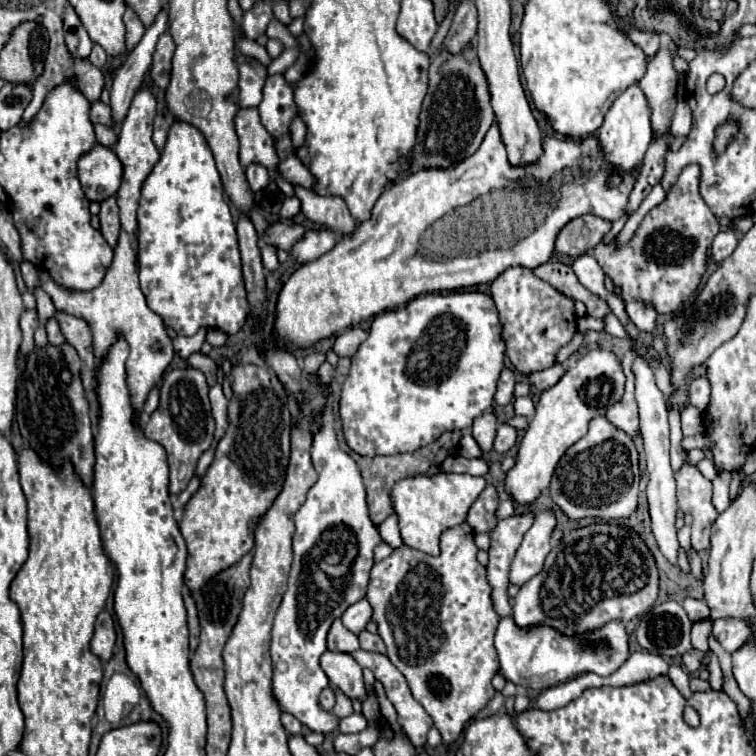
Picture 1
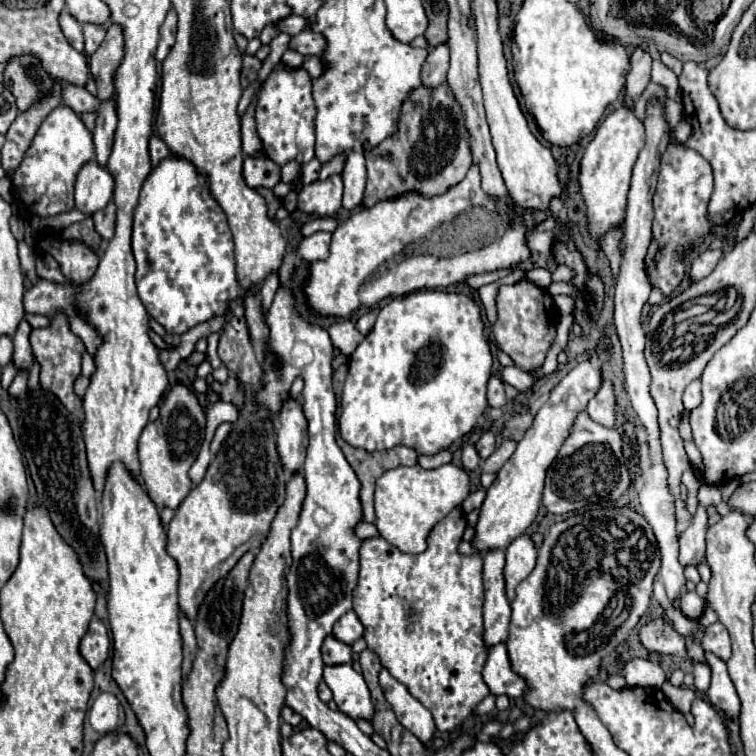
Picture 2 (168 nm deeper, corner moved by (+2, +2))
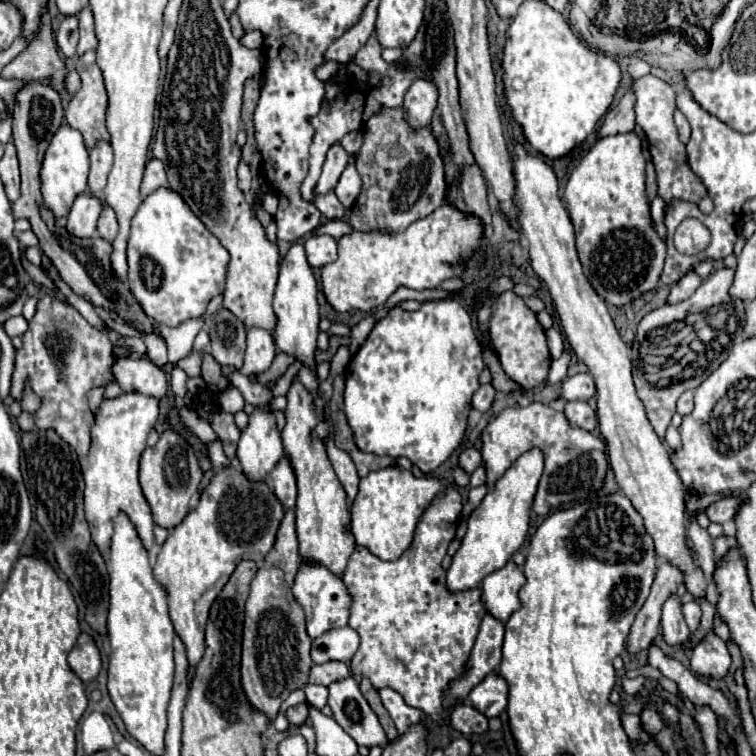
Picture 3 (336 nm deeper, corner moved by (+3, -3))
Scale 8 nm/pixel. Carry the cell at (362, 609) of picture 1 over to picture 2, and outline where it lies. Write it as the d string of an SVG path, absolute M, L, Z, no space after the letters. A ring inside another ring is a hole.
M347 611L333 627L333 635L347 643L347 645L353 645L361 635L363 635L363 625L361 621L357 619L357 613L355 611Z

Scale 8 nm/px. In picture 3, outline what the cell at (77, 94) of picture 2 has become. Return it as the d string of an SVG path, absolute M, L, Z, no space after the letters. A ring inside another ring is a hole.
M48 4L42 6L40 12L40 28L22 56L16 56L8 66L2 70L4 79L42 80L52 76L52 86L62 92L62 82L66 76L64 60L58 56L56 42L52 38L50 28L50 14Z

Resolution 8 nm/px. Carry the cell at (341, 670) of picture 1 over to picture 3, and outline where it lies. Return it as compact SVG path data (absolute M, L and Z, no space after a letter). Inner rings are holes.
M352 676L330 684L328 690L330 690L328 706L334 712L334 720L352 736L352 740L358 746L384 748L388 744L388 738L386 738L376 714L364 700L364 696Z

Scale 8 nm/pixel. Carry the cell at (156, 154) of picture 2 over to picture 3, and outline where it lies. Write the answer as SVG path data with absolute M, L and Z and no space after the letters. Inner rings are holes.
M152 158L148 164L146 164L146 170L144 170L144 180L142 180L142 186L140 186L140 196L146 198L148 194L152 194L156 188L166 188L168 186L168 180L166 180L166 170L162 166L160 160Z

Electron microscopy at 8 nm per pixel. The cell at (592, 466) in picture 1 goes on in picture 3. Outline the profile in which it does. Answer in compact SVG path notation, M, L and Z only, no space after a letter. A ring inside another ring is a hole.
M559 398L550 406L532 402L524 408L504 408L500 414L490 418L488 426L482 430L482 448L480 448L480 452L482 452L482 458L484 458L484 468L486 468L486 476L488 476L486 484L488 484L490 490L504 476L504 472L518 460L518 456L522 456L526 450L532 450L532 448L542 450L542 454L544 454L544 472L542 472L538 492L536 492L534 504L532 504L532 510L540 516L548 516L550 508L554 508L554 506L576 504L576 502L582 502L584 498L588 498L590 494L598 492L602 488L602 480L604 480L604 474L608 470L608 456L606 456L604 440L598 438L596 434L590 434L590 432L582 430L582 428L572 428L568 424L566 416L564 416L563 406L560 404L563 401L565 405L566 401Z

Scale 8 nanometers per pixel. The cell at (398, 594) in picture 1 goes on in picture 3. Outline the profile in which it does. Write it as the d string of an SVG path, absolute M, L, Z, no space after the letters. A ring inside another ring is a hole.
M446 486L446 490L440 492L436 500L432 500L432 504L424 510L424 516L420 516L420 524L416 524L412 544L398 560L384 562L370 554L364 546L356 546L356 550L348 558L348 568L342 576L352 596L348 626L354 628L360 636L358 652L350 662L352 674L368 678L376 690L396 690L408 706L422 710L438 724L448 722L448 710L444 710L442 706L442 690L448 682L456 680L464 672L480 622L486 616L484 604L480 600L480 588L472 588L466 592L446 590L446 572L442 570L440 562L446 556L446 548L454 538L460 512L460 494L452 486Z

